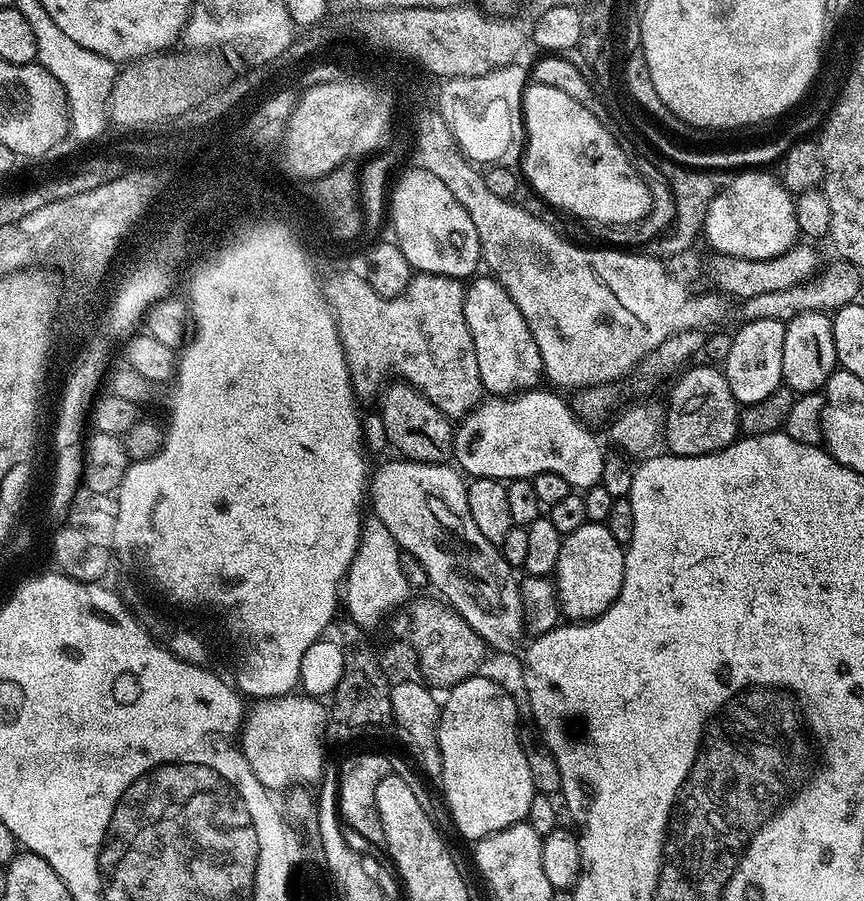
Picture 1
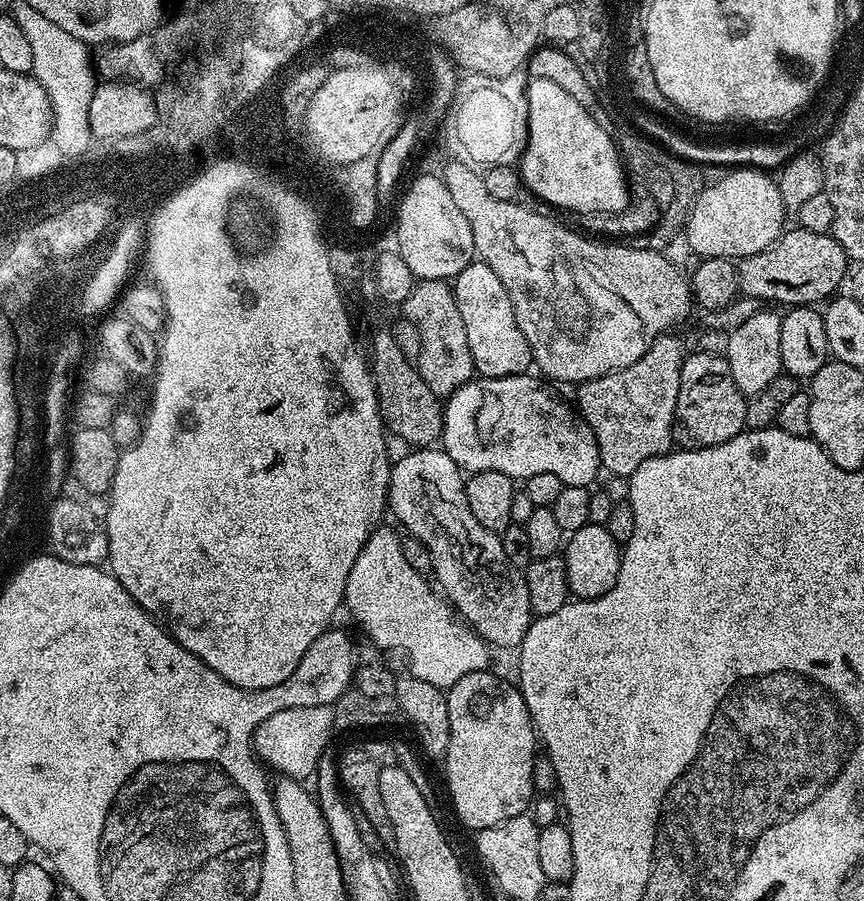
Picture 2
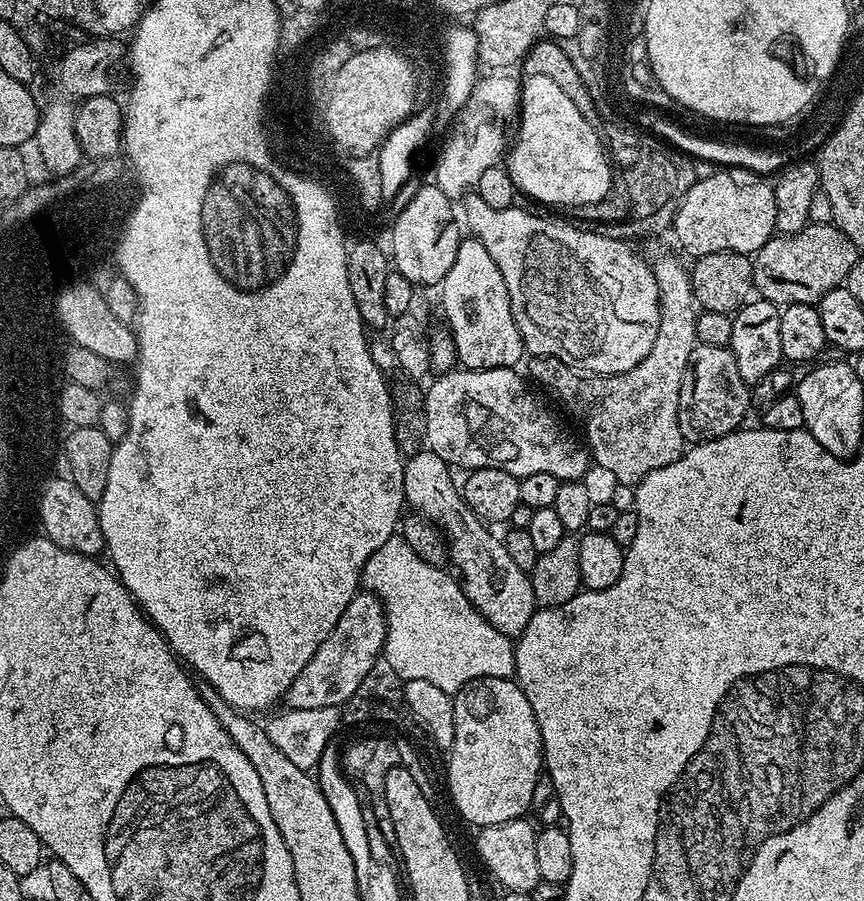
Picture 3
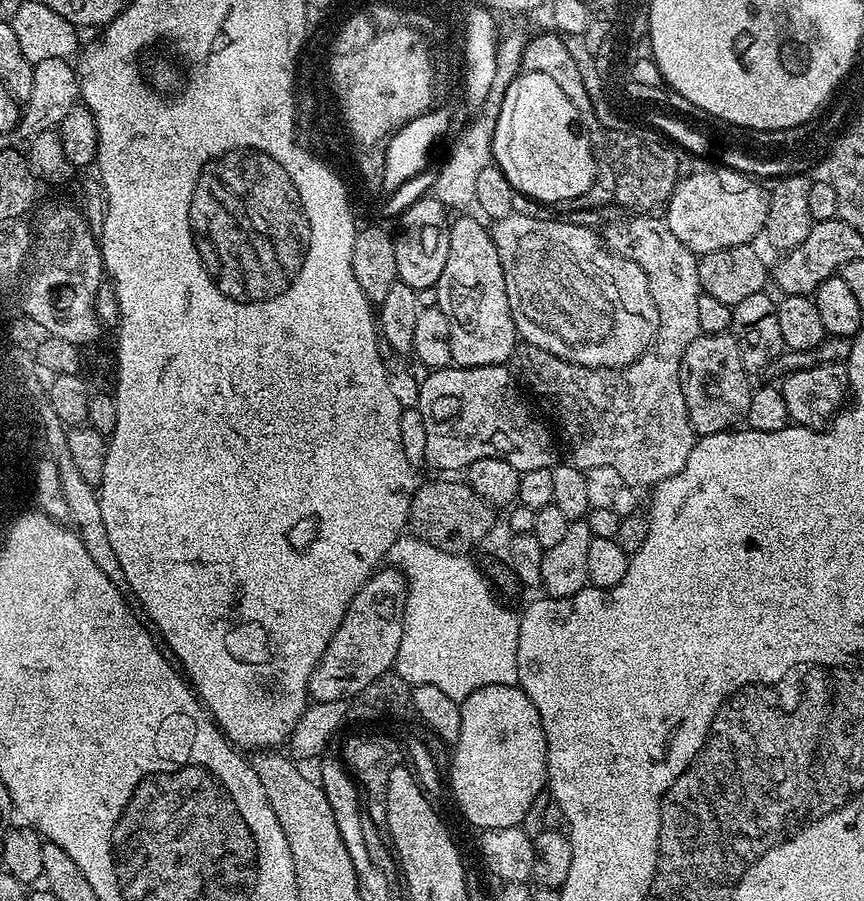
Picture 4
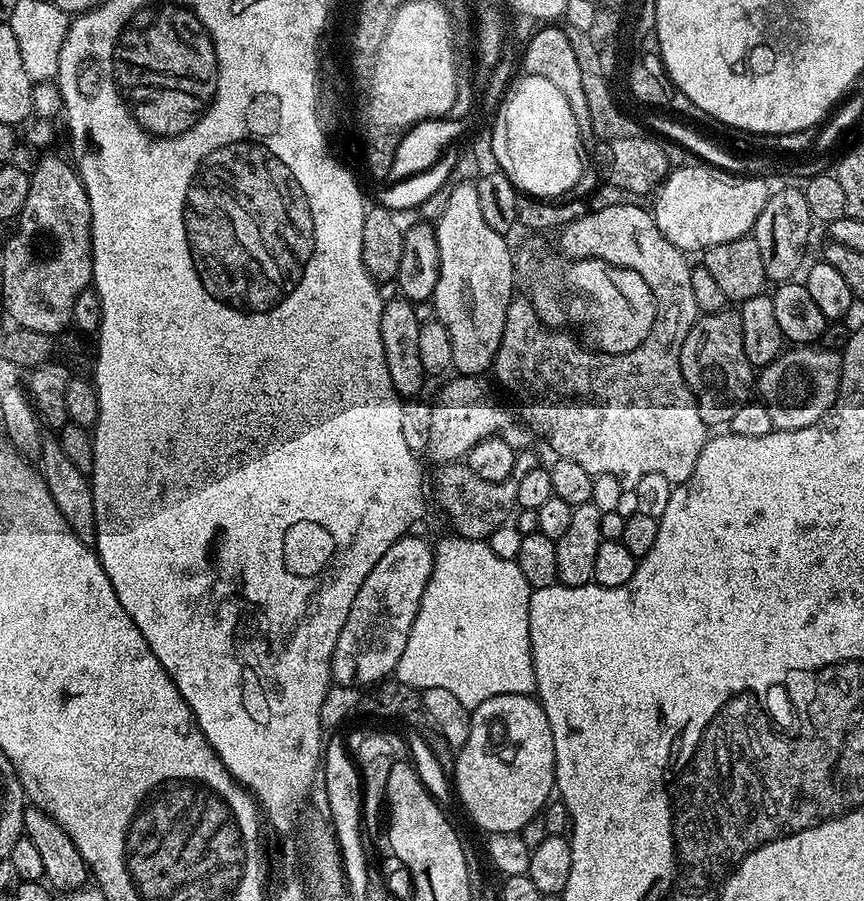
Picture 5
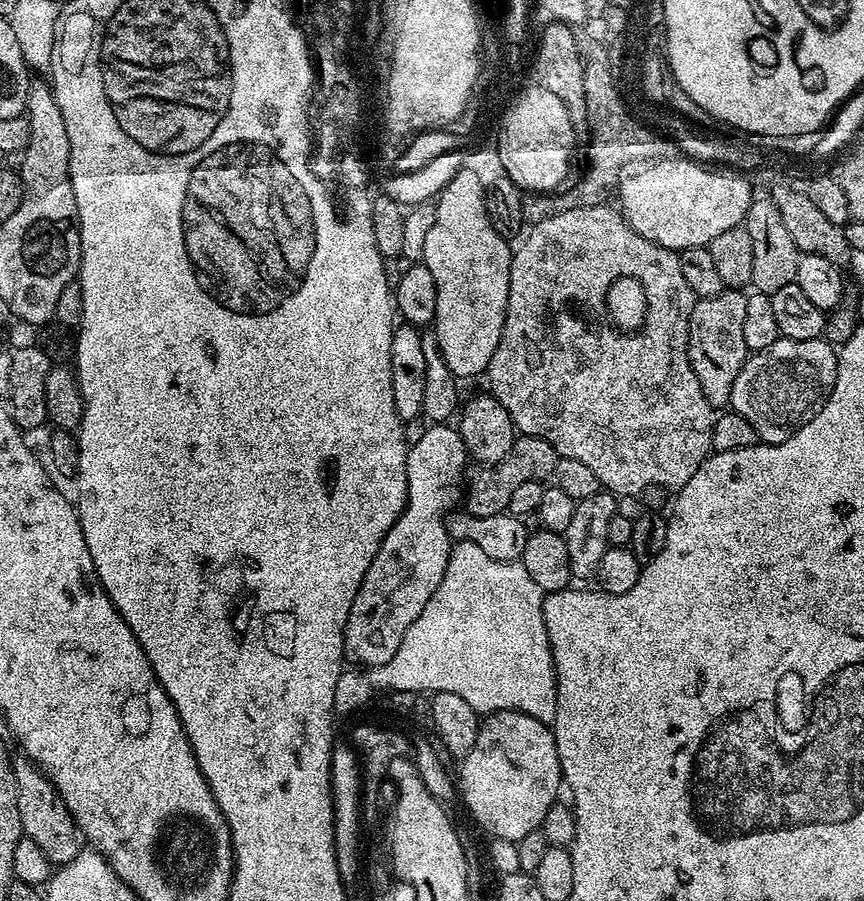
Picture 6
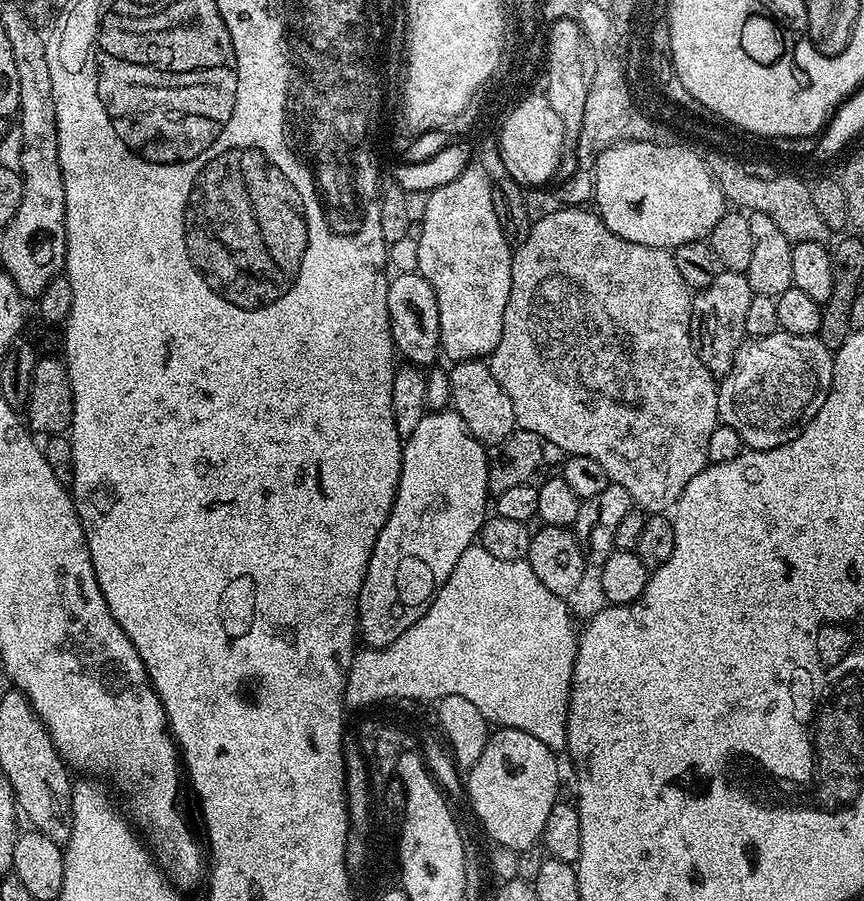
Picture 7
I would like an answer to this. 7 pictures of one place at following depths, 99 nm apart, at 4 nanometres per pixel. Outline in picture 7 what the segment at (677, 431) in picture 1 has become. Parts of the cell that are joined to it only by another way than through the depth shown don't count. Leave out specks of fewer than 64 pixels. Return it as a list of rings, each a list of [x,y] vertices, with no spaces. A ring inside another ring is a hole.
[[[721,270],[710,286],[699,289],[692,297],[692,334],[696,341],[696,353],[717,378],[730,374],[738,350],[746,343],[746,314],[753,295],[745,273]]]

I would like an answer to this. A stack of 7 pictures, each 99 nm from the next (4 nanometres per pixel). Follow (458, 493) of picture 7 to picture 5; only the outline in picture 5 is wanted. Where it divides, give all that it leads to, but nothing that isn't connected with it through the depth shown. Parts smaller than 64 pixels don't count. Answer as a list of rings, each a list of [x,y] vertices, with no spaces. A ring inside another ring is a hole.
[[[415,535],[402,536],[398,542],[394,542],[394,546],[390,546],[390,550],[386,550],[386,554],[378,558],[378,566],[374,566],[374,570],[366,574],[366,582],[358,586],[354,606],[350,606],[350,614],[346,614],[346,622],[338,634],[338,642],[332,655],[332,680],[341,688],[360,690],[365,686],[380,683],[396,671],[398,658],[402,658],[402,650],[406,650],[406,638],[410,638],[410,630],[414,626],[414,618],[422,602],[422,594],[426,590],[434,566],[433,545]]]

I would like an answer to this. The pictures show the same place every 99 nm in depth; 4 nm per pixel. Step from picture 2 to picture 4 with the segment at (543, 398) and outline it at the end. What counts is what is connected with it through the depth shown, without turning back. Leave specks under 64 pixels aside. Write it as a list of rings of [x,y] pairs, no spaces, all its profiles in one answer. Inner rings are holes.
[[[495,364],[481,368],[449,366],[431,371],[418,390],[418,408],[424,432],[424,456],[427,462],[442,470],[466,470],[476,461],[498,457],[510,462],[519,472],[551,467],[554,442],[545,424],[534,414],[531,406],[512,386],[507,367]]]

